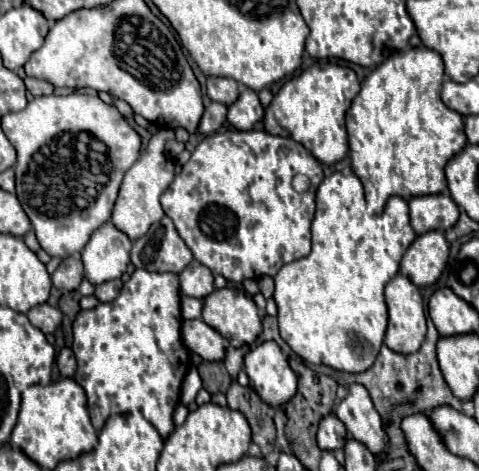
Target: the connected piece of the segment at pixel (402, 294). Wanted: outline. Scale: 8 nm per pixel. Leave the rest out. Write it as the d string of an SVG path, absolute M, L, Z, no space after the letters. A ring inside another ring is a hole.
M396 274L386 284L386 306L388 306L388 330L386 346L400 354L416 352L426 336L426 318L422 294L416 284L408 282L402 274Z

